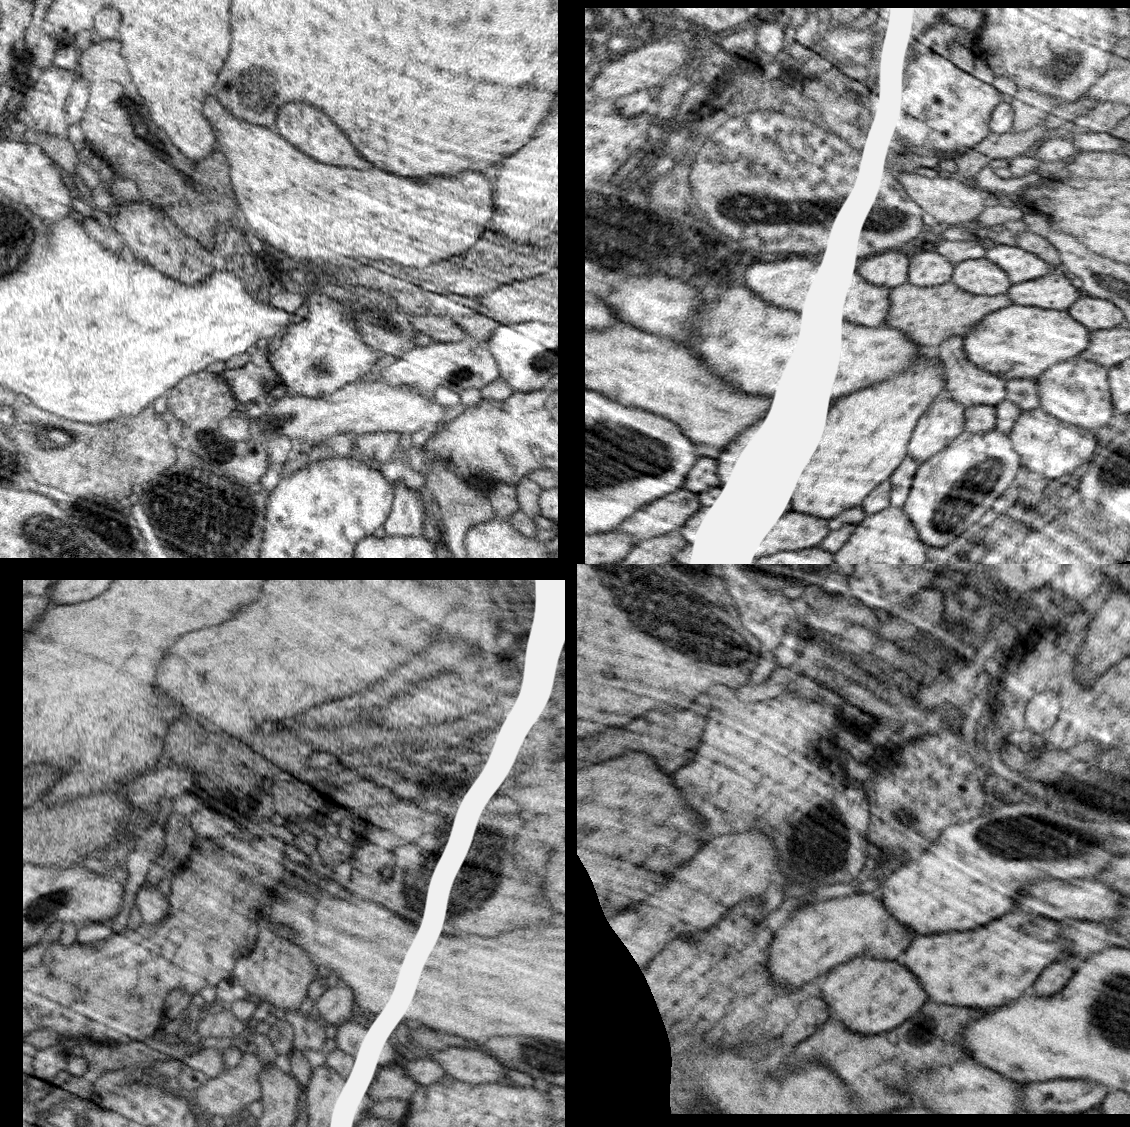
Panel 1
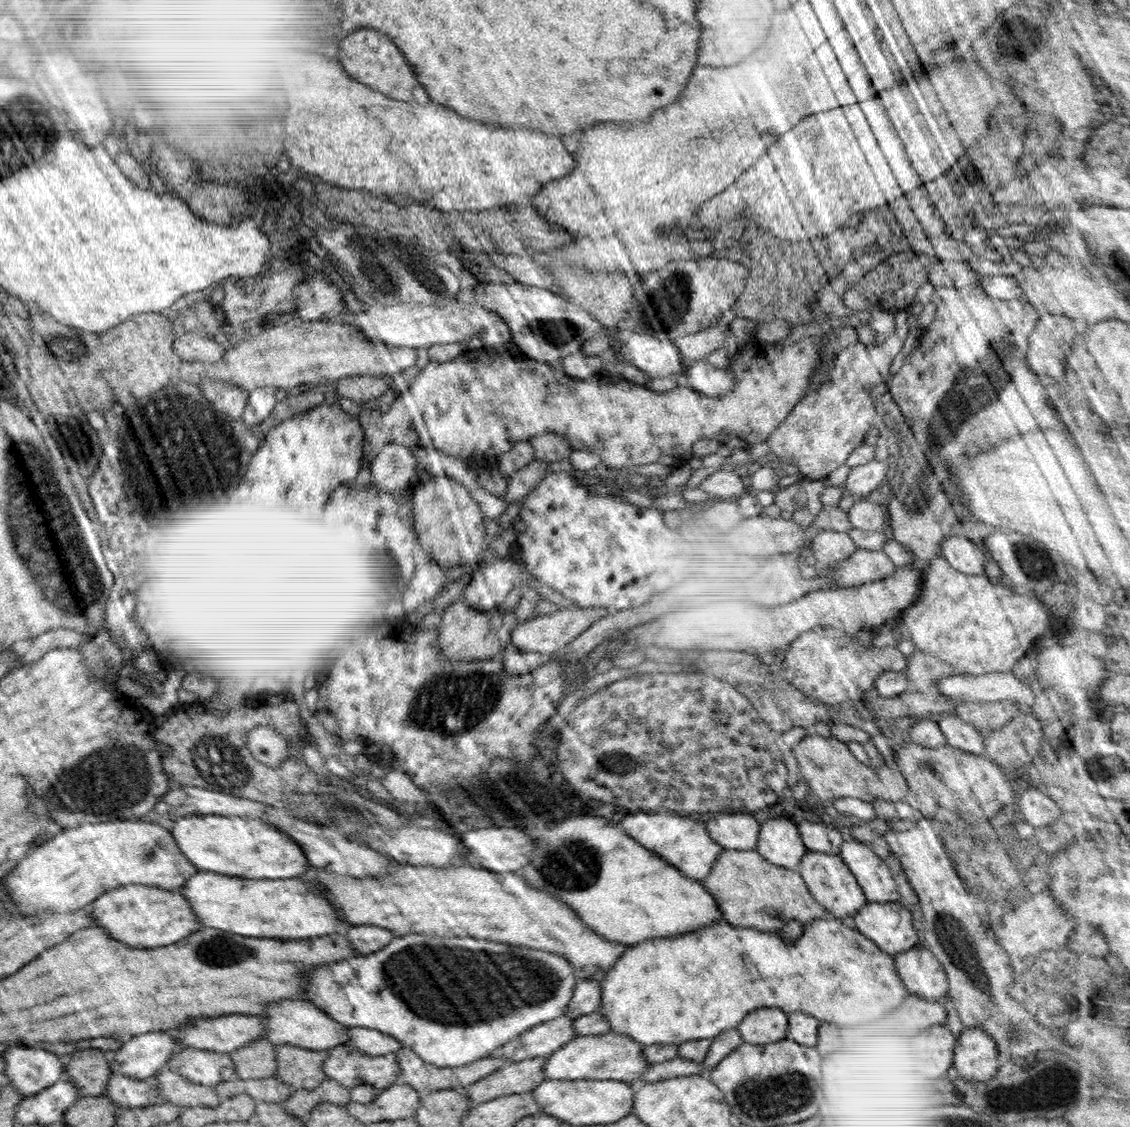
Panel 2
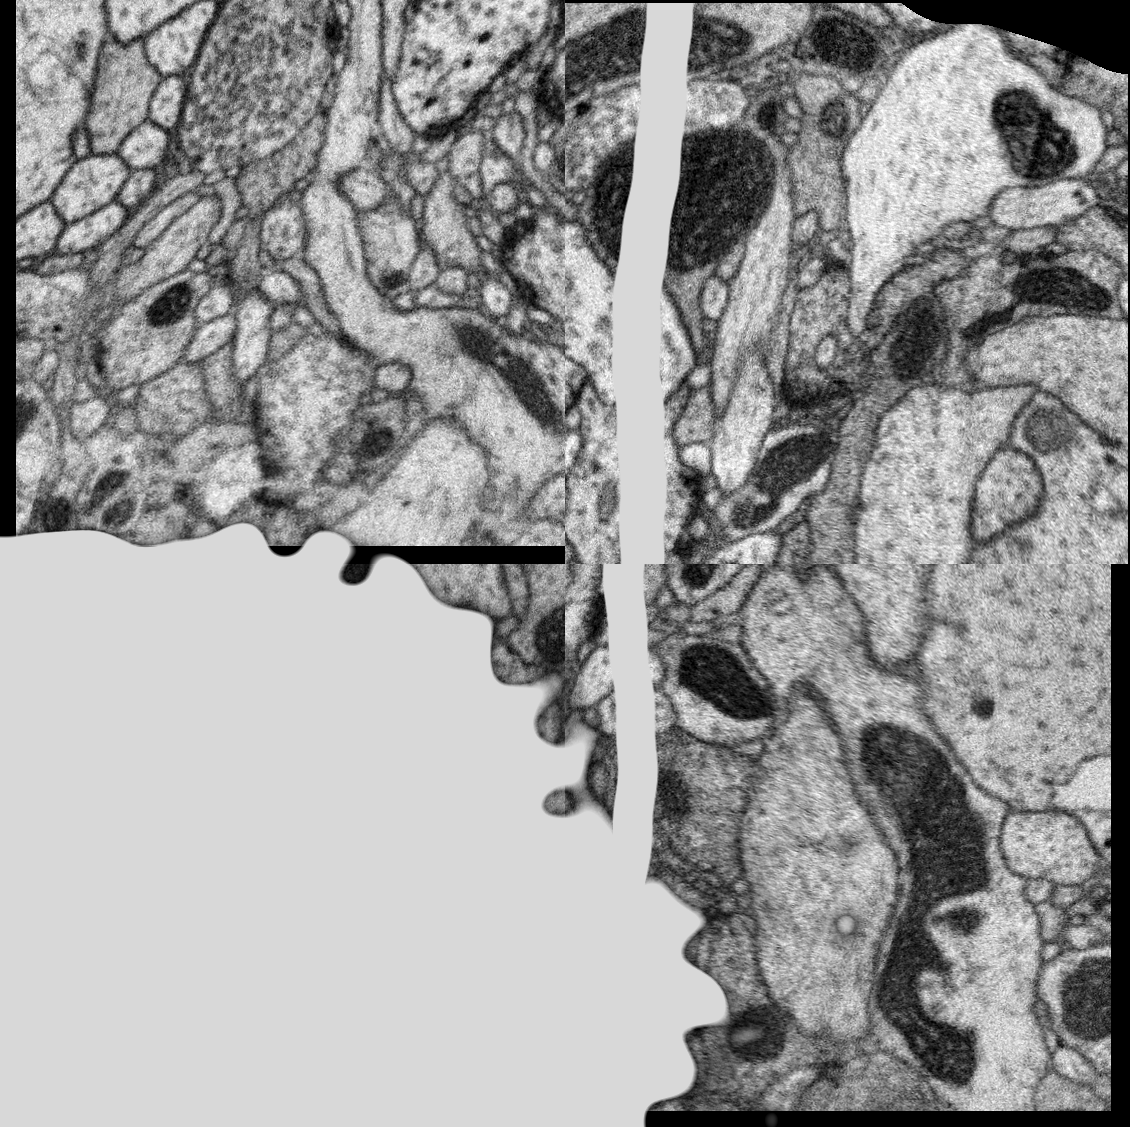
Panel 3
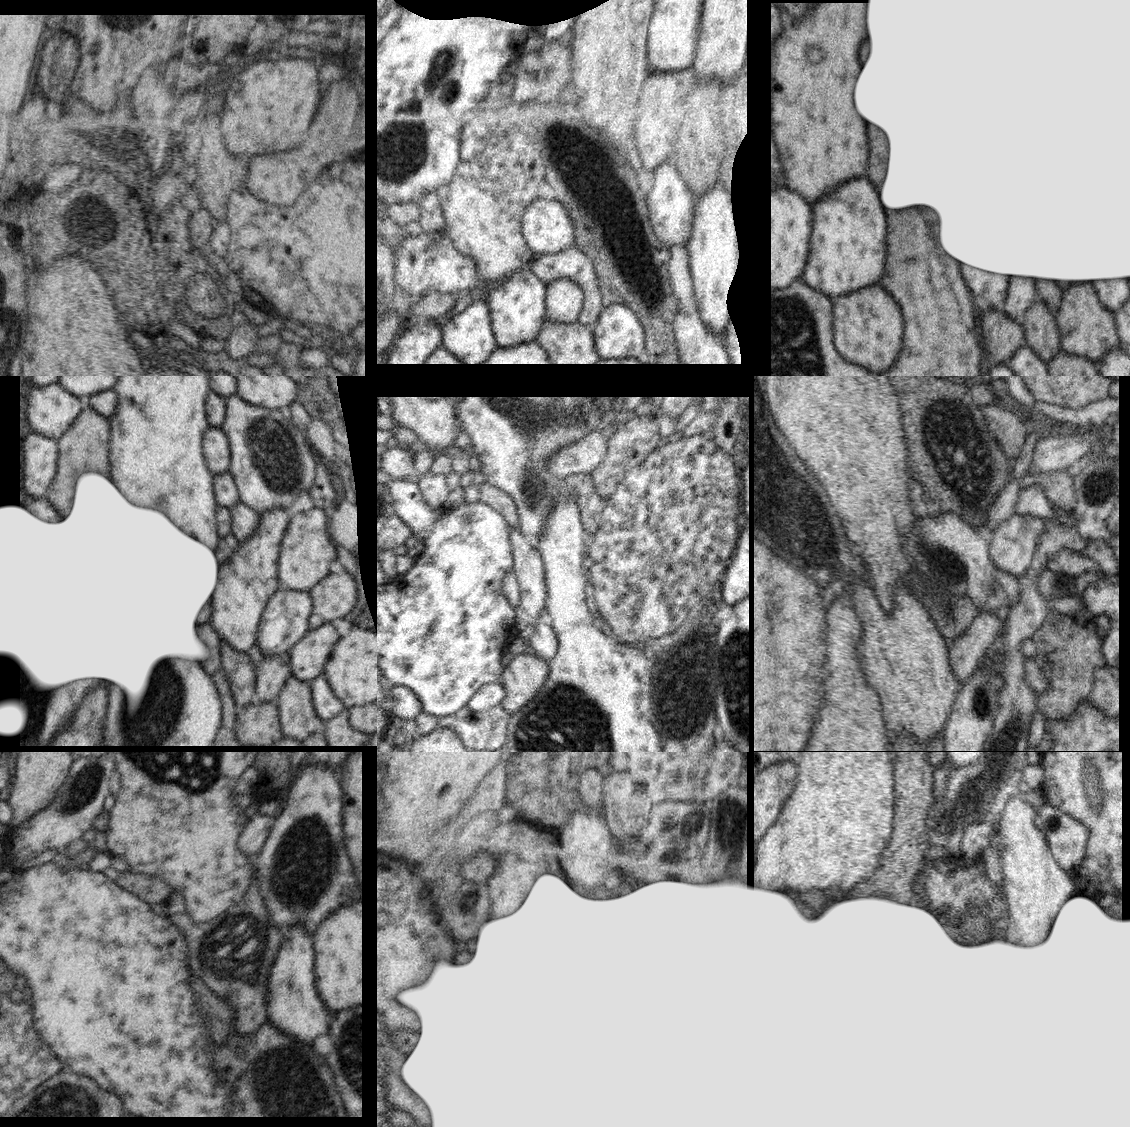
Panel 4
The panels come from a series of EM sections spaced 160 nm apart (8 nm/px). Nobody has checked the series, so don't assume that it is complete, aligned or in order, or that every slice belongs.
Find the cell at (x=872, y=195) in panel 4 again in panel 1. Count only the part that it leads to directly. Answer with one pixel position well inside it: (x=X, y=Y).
(x=989, y=965)

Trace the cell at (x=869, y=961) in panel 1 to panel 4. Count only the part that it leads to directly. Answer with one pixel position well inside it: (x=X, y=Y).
(x=868, y=324)

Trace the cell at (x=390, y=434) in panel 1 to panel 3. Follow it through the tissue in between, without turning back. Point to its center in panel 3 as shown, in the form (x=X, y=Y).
(x=695, y=425)

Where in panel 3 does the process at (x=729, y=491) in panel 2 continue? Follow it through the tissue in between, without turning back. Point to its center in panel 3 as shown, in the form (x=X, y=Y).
(x=508, y=132)

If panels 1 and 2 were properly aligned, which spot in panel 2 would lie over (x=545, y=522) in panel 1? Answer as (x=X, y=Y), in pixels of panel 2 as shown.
(x=524, y=492)

